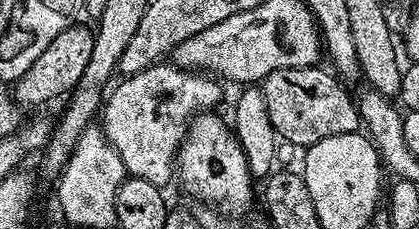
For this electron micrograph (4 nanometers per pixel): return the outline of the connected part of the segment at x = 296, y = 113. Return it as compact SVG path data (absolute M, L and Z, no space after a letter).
M321 65L280 68L262 79L260 89L264 96L264 104L268 104L268 120L272 120L274 132L283 143L291 142L294 146L305 148L320 140L328 140L328 136L353 134L359 129L358 107L352 94L350 98L349 92L346 91L349 89L329 69L322 69Z

